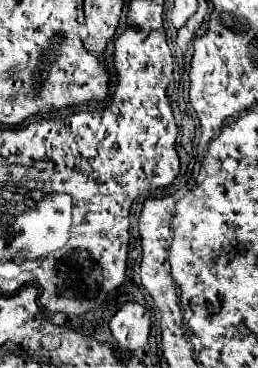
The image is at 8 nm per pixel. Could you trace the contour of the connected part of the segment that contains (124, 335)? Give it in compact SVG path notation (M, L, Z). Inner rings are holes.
M128 301L110 319L110 331L122 351L140 349L148 341L150 315L140 303Z

